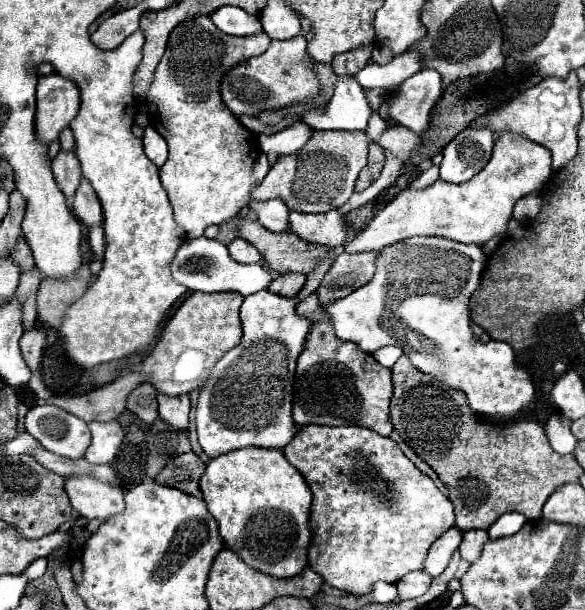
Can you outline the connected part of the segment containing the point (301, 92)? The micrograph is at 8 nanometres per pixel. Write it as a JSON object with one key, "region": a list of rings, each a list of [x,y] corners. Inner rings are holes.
{"region":[[[298,36],[292,40],[272,40],[270,48],[246,60],[244,64],[230,70],[222,84],[222,100],[236,116],[258,116],[264,110],[280,110],[298,102],[310,102],[320,94],[320,80],[314,72],[314,60],[306,52],[306,38]]]}

